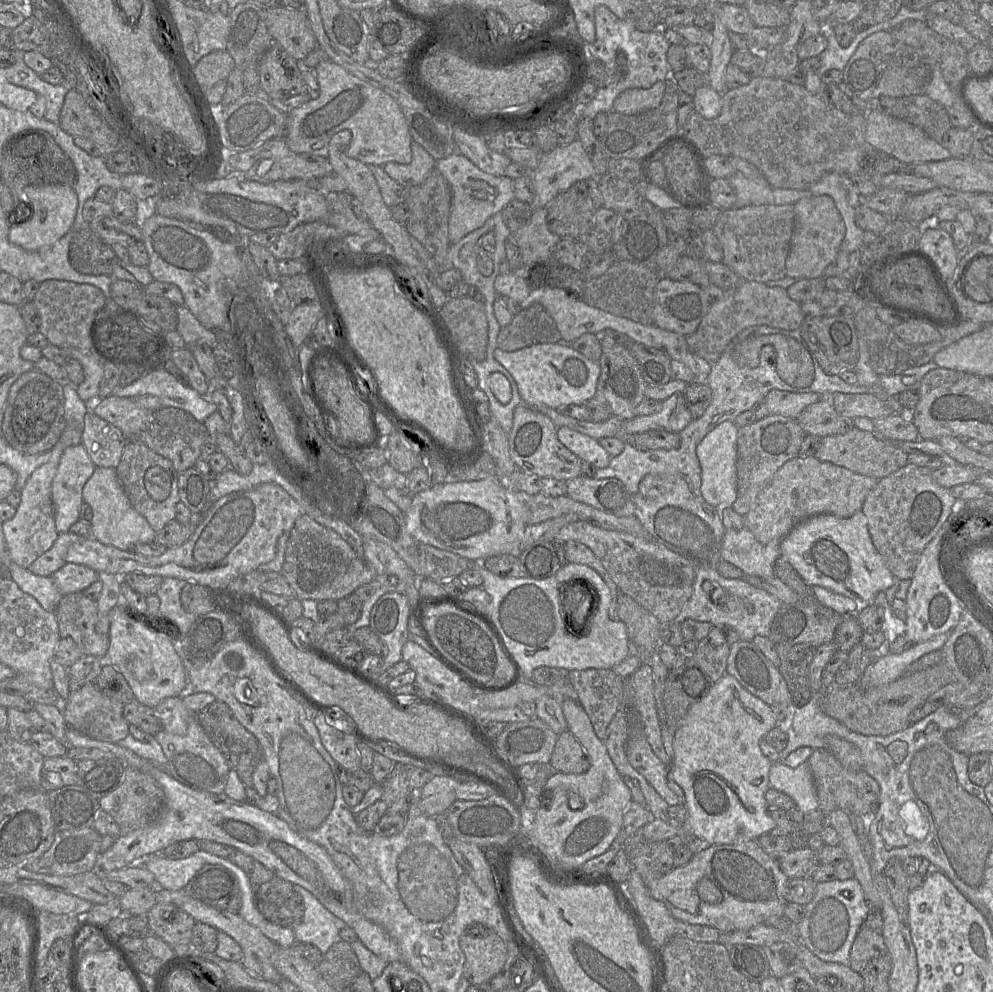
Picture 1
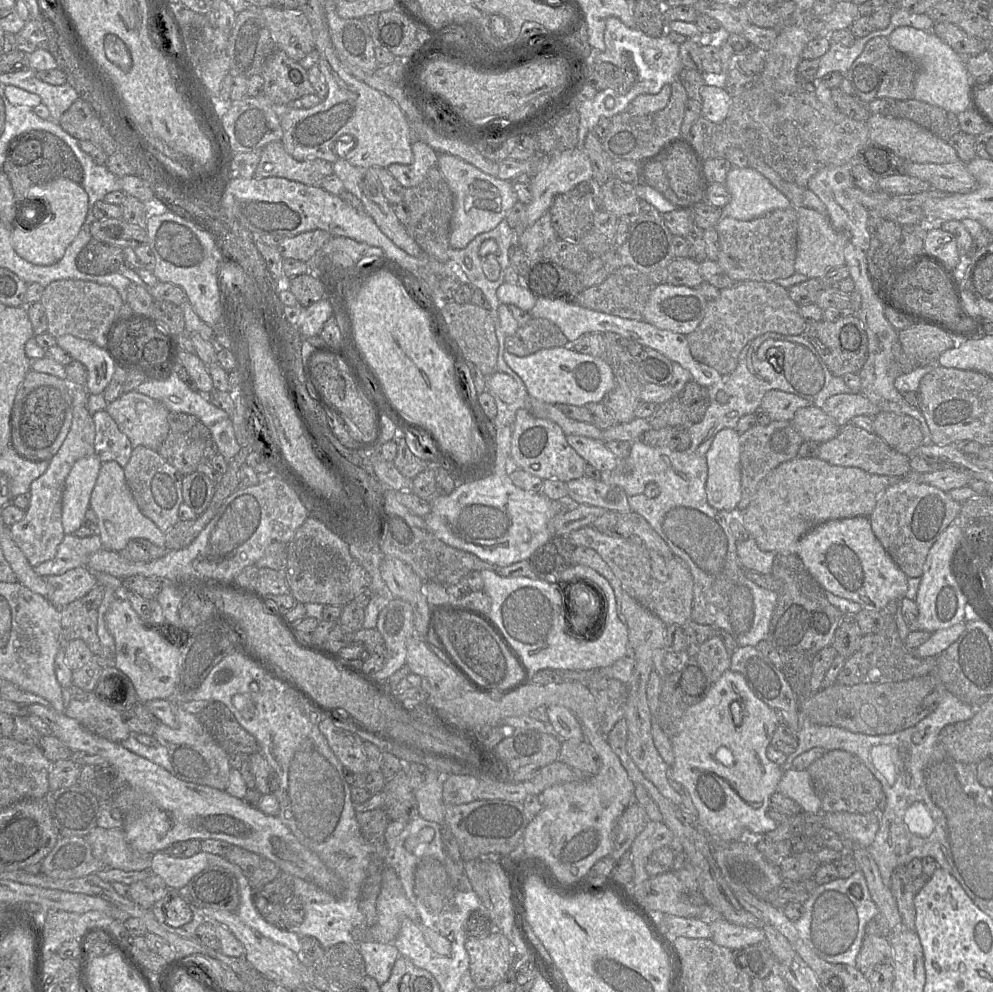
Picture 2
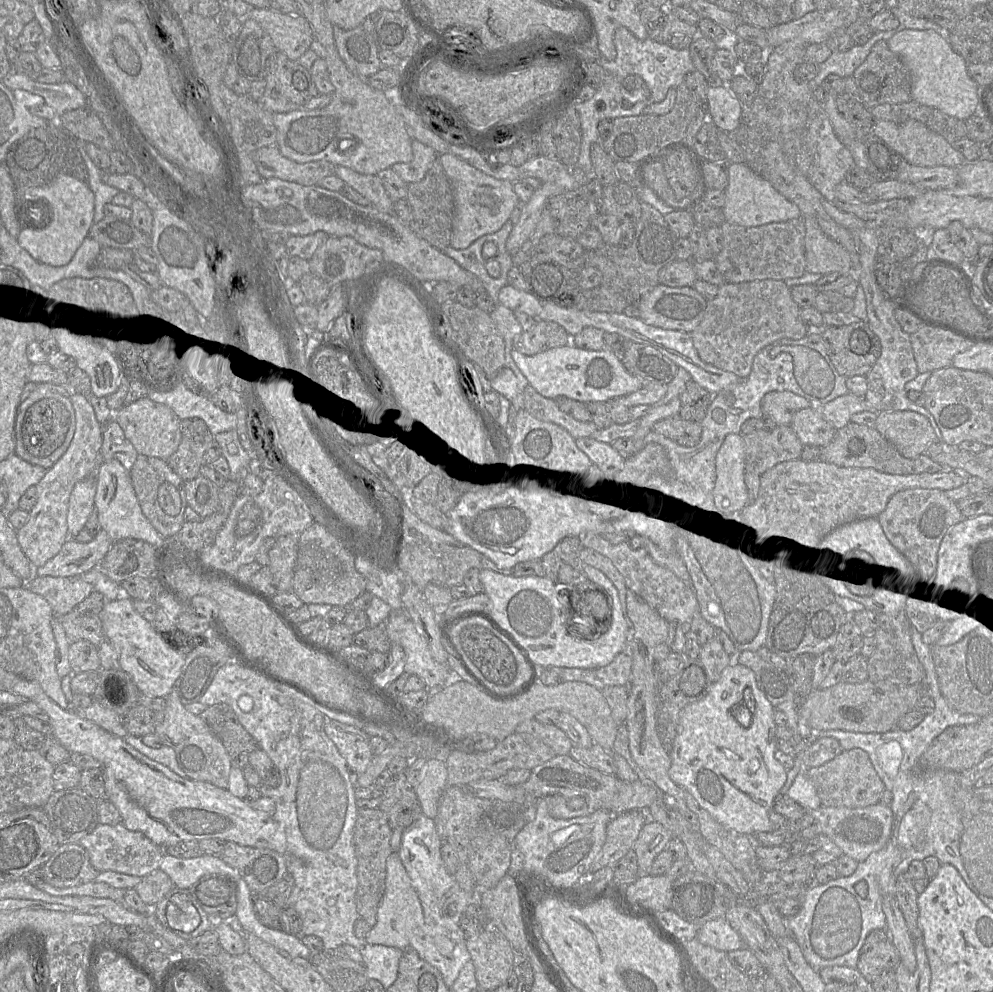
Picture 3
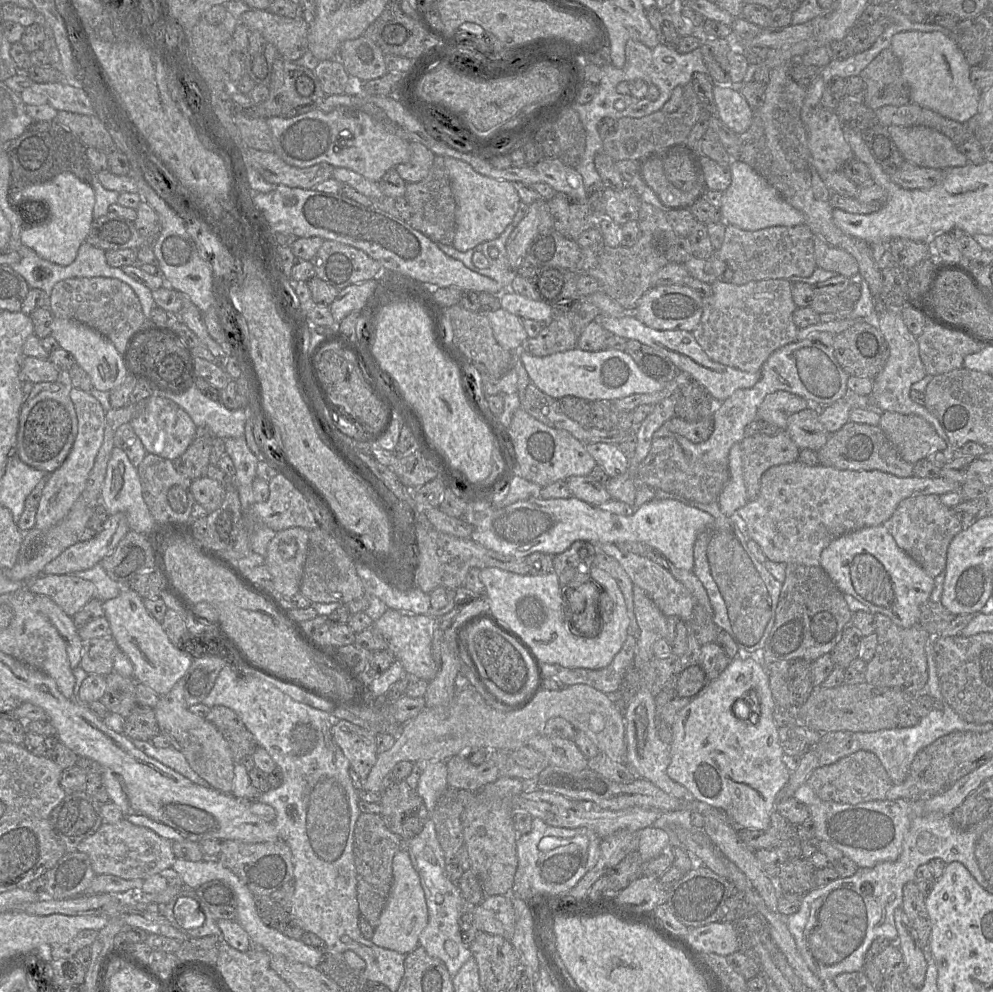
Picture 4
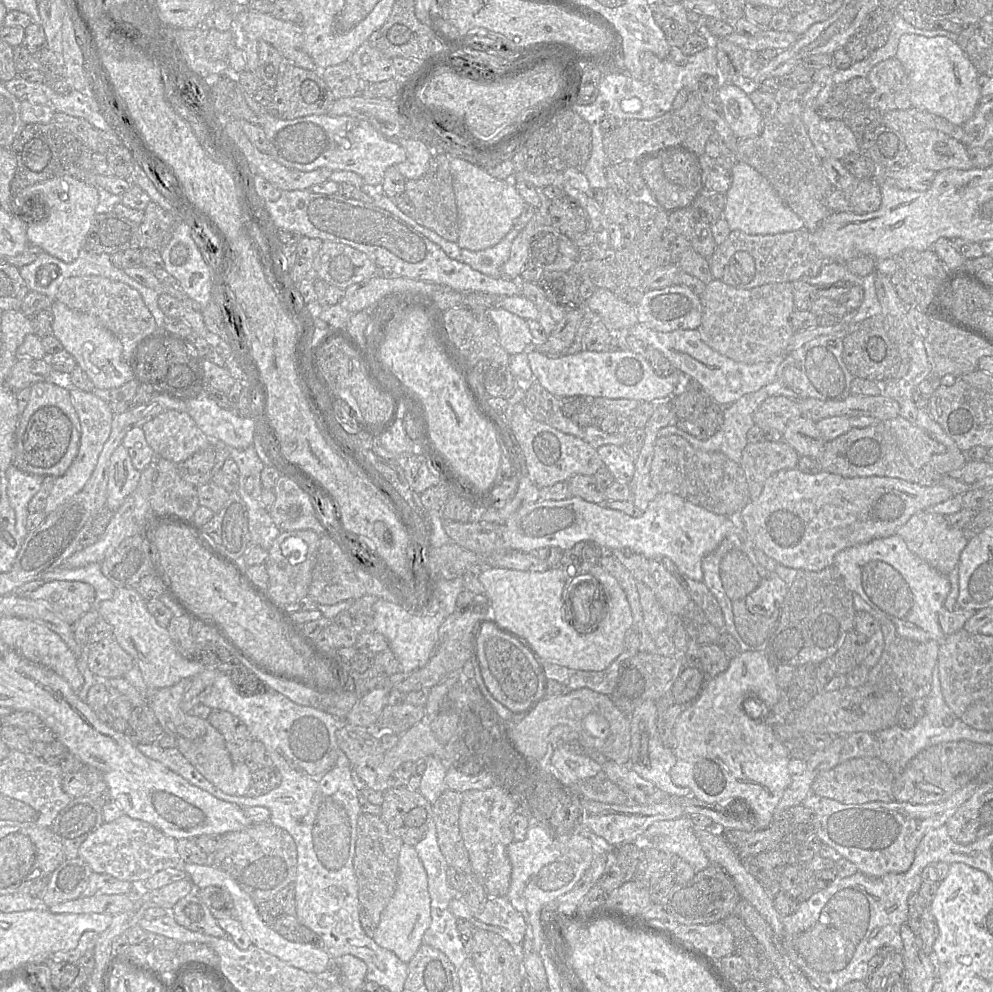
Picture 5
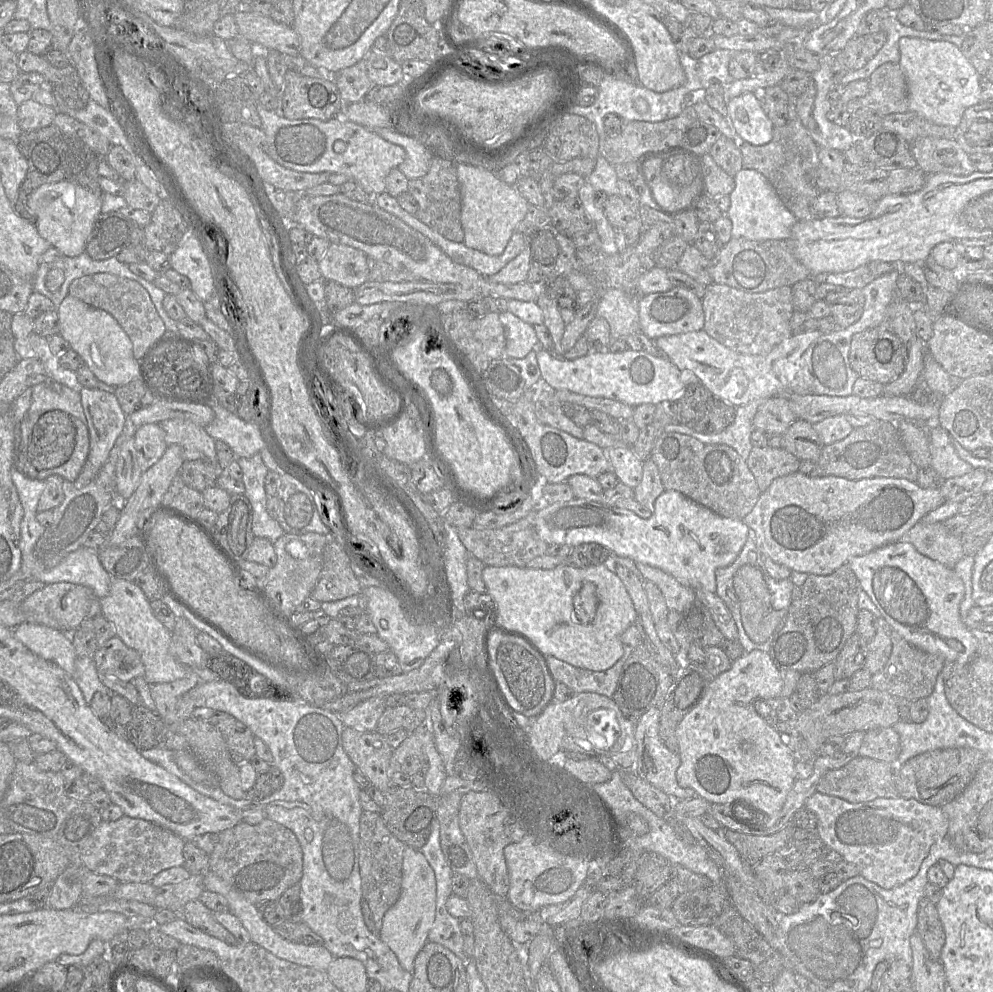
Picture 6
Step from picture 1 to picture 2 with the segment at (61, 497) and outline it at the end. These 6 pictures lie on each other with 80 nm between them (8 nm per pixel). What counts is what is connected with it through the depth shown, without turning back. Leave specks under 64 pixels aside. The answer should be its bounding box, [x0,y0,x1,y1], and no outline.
[62,454,101,534]

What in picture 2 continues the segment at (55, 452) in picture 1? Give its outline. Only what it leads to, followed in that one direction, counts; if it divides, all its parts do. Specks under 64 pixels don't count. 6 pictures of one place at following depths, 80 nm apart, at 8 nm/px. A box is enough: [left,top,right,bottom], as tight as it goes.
[9,405,95,567]

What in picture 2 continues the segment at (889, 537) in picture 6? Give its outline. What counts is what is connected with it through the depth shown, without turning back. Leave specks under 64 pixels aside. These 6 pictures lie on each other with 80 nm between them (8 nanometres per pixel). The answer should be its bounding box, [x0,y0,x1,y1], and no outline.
[737,457,970,553]

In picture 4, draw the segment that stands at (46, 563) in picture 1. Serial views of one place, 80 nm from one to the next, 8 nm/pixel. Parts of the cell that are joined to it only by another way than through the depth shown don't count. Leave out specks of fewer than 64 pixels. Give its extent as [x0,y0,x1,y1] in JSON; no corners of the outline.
[41,512,130,575]

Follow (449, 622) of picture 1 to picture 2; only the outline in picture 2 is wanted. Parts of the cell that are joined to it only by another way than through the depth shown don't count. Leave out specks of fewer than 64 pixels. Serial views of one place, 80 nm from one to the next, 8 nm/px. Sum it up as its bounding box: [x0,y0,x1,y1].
[436,614,526,691]

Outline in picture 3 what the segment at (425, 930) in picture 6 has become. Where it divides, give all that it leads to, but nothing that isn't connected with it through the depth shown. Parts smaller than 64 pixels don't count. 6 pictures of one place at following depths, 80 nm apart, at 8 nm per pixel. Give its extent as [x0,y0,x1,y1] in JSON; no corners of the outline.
[365,852,424,950]

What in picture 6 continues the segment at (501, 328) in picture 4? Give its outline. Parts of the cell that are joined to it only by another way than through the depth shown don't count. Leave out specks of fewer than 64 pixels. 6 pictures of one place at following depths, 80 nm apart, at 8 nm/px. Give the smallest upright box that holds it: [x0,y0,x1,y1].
[499,311,539,358]

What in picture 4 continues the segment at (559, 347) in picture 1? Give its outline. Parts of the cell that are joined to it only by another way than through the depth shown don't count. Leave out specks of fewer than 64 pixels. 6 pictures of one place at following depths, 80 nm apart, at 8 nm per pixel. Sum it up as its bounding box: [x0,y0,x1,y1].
[520,346,666,401]

